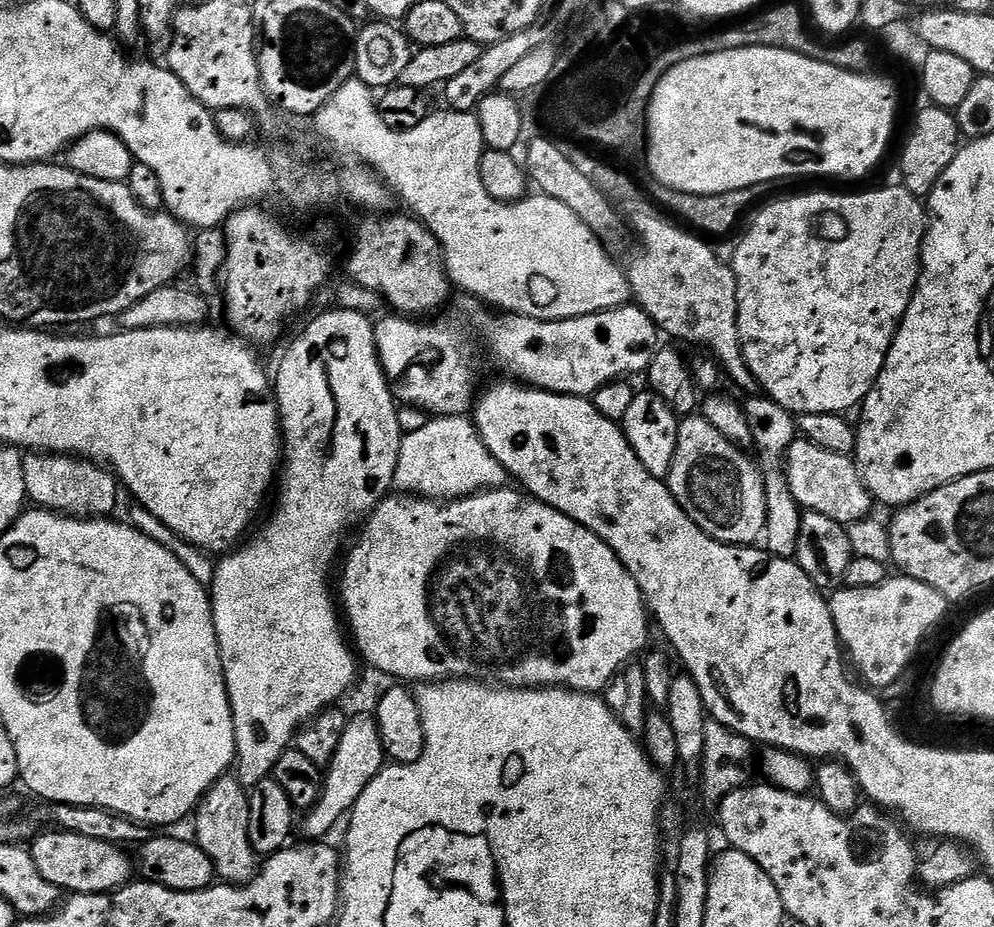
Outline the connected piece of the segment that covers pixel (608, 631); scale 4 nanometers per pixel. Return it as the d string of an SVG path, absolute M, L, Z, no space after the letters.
M489 488L486 492L475 492L473 496L452 498L447 502L411 494L389 494L372 511L359 529L361 532L356 545L349 550L348 557L347 552L343 557L344 577L340 580L340 588L338 584L338 604L346 617L355 651L363 663L365 660L370 667L388 676L397 676L400 682L435 682L455 678L491 682L506 688L568 688L572 692L600 694L625 664L635 661L649 647L650 613L644 594L614 550L566 514L513 488Z

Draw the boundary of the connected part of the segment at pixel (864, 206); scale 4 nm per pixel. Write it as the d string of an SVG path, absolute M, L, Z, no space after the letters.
M875 192L868 196L856 196L856 200L840 200L840 196L808 196L808 200L796 200L790 206L771 208L764 216L758 217L756 224L750 226L748 240L737 247L730 267L736 279L736 325L740 349L746 366L754 374L757 385L767 399L793 414L848 414L852 407L855 409L863 405L874 382L878 382L878 374L882 374L886 354L912 301L920 277L920 251L924 245L925 231L925 205L914 194L904 192Z

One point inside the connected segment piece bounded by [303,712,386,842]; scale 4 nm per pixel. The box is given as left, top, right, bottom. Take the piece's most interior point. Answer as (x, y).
(359, 758)

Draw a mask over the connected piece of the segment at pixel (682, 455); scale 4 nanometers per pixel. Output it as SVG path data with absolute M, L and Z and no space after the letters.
M693 414L687 418L680 420L680 429L678 430L678 446L674 450L674 458L672 465L666 477L668 489L674 494L674 498L682 506L682 510L686 510L686 514L692 519L696 525L703 530L710 538L714 538L723 544L739 544L741 546L752 546L757 543L765 535L765 524L767 522L767 500L764 493L764 478L760 472L757 461L748 457L749 453L742 448L736 448L726 438L722 438L722 434L718 434L718 430L714 430L714 426L710 426L710 422L706 422L704 417L699 414Z

